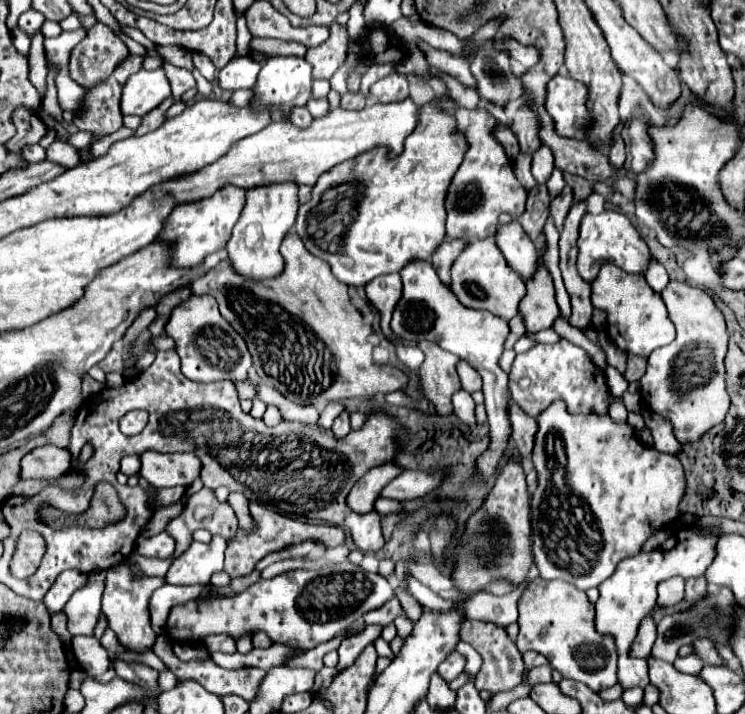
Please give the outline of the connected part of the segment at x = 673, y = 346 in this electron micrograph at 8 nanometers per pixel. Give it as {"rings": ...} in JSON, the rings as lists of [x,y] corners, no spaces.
{"rings":[[[669,282],[667,288],[661,292],[661,298],[667,306],[669,320],[677,328],[677,338],[669,346],[657,348],[649,354],[647,372],[641,378],[641,396],[647,402],[649,410],[659,412],[661,416],[671,420],[675,438],[679,442],[695,442],[711,426],[723,422],[723,416],[729,410],[729,394],[725,390],[725,366],[723,366],[729,342],[729,334],[725,330],[725,316],[715,304],[715,300],[703,288],[695,288],[683,282]]]}

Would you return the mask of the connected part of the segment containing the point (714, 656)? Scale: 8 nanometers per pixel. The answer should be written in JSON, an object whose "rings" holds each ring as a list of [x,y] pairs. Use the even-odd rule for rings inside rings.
{"rings":[[[695,638],[693,646],[693,654],[697,654],[705,664],[713,664],[713,666],[723,666],[725,662],[719,658],[715,642],[709,638]]]}

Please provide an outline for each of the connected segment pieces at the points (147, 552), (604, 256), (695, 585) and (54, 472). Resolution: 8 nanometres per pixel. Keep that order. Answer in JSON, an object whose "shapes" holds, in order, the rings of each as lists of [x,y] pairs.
{"shapes":[[[[155,534],[151,538],[137,538],[135,542],[135,552],[147,558],[169,558],[175,552],[175,540],[167,534]]],[[[605,210],[597,216],[585,214],[579,230],[579,256],[577,256],[577,272],[585,282],[593,282],[599,274],[599,268],[603,264],[615,264],[621,270],[629,274],[645,274],[649,262],[651,262],[651,252],[645,244],[645,240],[639,236],[639,232],[631,226],[625,214],[617,210]]],[[[689,578],[687,584],[685,584],[685,598],[683,598],[683,602],[679,602],[677,606],[671,606],[671,608],[655,606],[655,608],[653,608],[653,618],[689,610],[689,608],[691,608],[695,602],[699,602],[699,598],[703,598],[705,594],[707,594],[707,590],[705,590],[705,578]]],[[[41,446],[27,452],[21,460],[21,478],[33,480],[57,480],[71,468],[69,450],[57,446]]]]}

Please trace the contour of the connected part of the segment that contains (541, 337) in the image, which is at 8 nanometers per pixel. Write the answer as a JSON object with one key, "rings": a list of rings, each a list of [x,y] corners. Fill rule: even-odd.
{"rings":[[[543,330],[539,334],[527,334],[529,338],[535,338],[537,342],[547,342],[547,344],[555,344],[561,340],[561,336],[555,330]]]}

